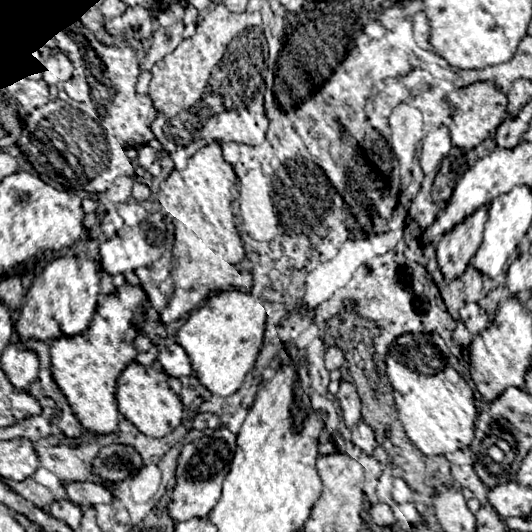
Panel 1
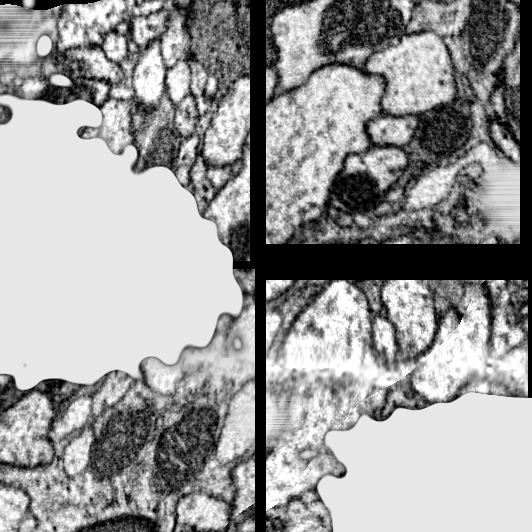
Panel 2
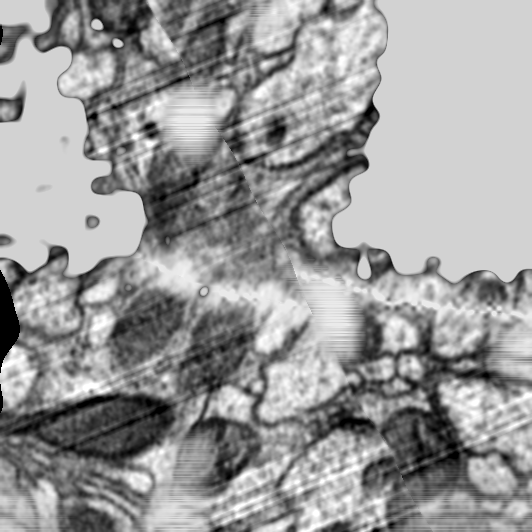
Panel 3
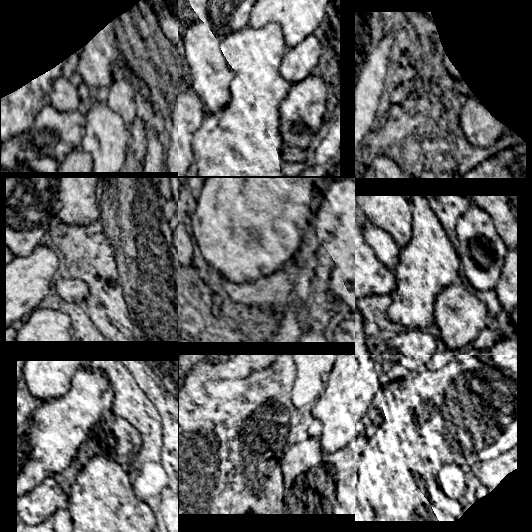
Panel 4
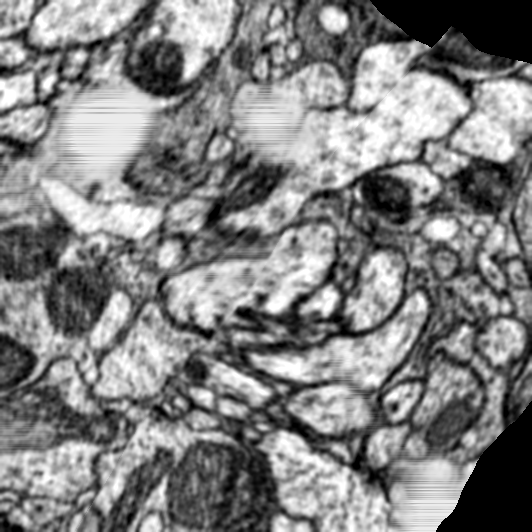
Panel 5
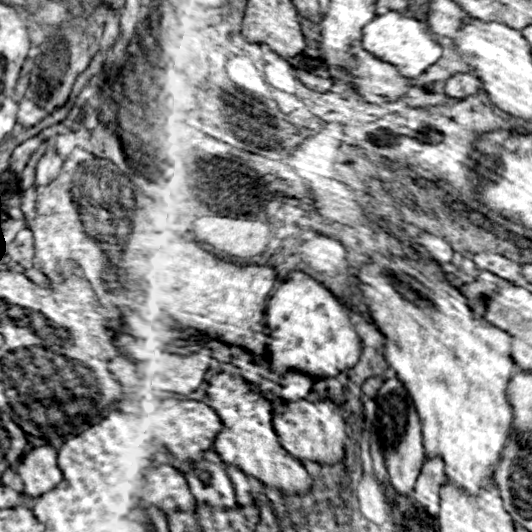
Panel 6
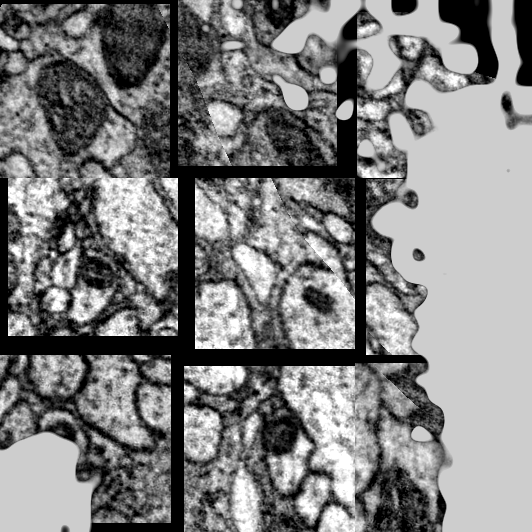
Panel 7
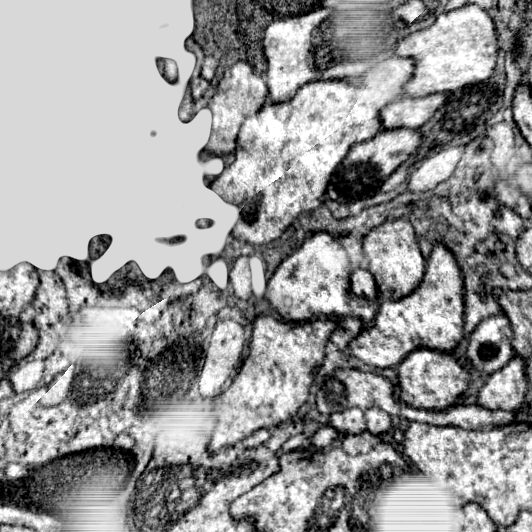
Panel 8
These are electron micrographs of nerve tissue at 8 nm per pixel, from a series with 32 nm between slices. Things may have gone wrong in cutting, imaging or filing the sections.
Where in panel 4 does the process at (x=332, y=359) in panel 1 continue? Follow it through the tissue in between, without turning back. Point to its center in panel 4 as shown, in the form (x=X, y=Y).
(x=180, y=244)

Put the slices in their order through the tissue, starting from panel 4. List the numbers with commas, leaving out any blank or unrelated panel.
4, 3, 7, 2, 8, 6, 5, 1

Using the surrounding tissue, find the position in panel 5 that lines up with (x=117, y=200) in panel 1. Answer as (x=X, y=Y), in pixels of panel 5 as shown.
(x=210, y=414)

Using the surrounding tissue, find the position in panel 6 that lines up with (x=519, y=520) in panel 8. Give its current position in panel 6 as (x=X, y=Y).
(x=38, y=521)

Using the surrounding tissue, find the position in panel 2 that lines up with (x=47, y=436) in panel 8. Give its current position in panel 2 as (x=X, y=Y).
(x=77, y=505)

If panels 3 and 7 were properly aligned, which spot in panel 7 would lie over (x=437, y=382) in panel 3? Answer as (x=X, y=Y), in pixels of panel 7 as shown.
(x=30, y=320)

